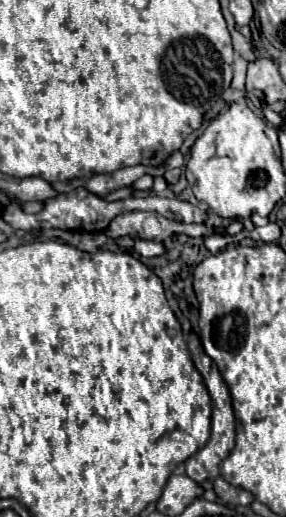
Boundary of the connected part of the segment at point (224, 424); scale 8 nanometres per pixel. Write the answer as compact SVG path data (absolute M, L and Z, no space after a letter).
M195 333L188 334L187 345L193 363L202 377L204 377L204 383L206 383L206 387L210 391L210 397L212 397L212 435L210 435L208 443L198 453L194 453L190 459L186 459L186 463L184 463L186 475L196 482L202 482L207 477L220 475L220 463L224 461L224 457L228 457L228 453L234 447L234 439L236 439L234 425L236 425L236 421L234 421L232 399L230 399L230 393L228 393L228 387L224 385L224 379L220 377L220 371L216 369L214 361L204 352L204 347L202 347L202 343L200 343Z

